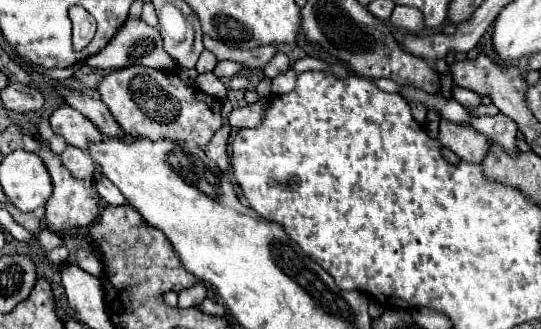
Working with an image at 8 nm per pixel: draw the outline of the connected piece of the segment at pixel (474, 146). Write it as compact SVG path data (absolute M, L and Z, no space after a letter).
M440 120L440 134L438 140L444 148L450 148L460 160L464 162L478 162L482 164L490 146L482 134L476 130L468 130L466 126L452 126L452 122Z

